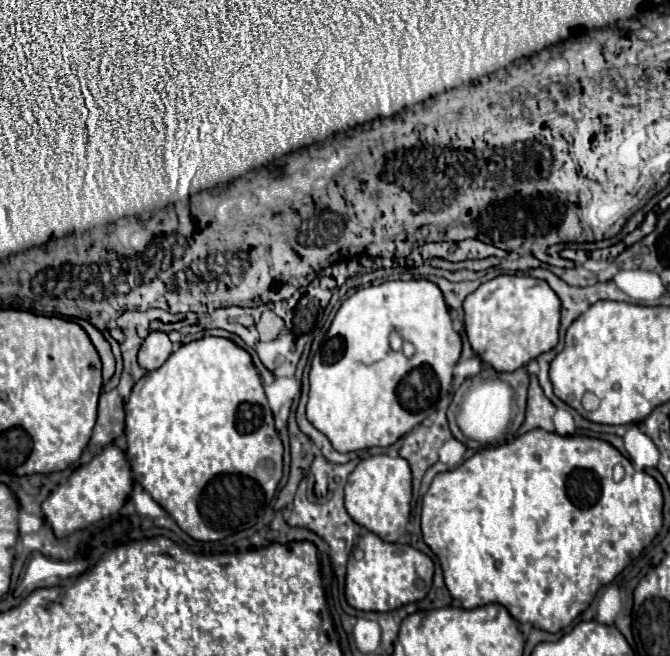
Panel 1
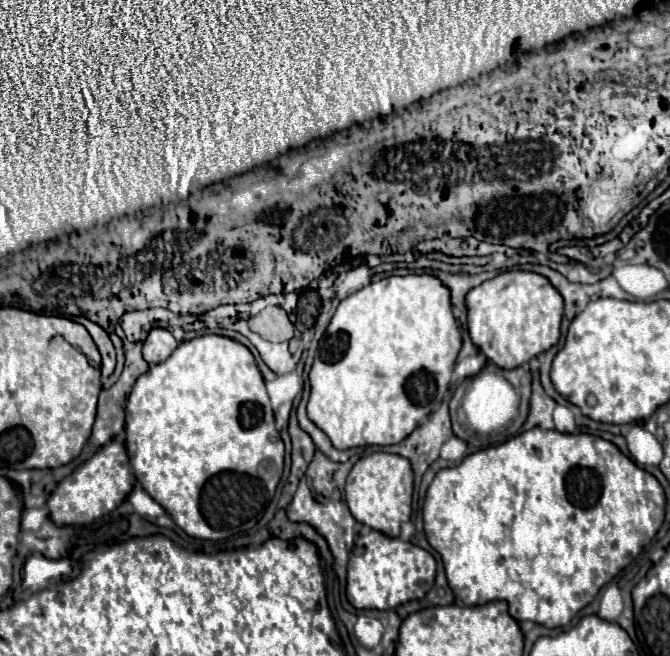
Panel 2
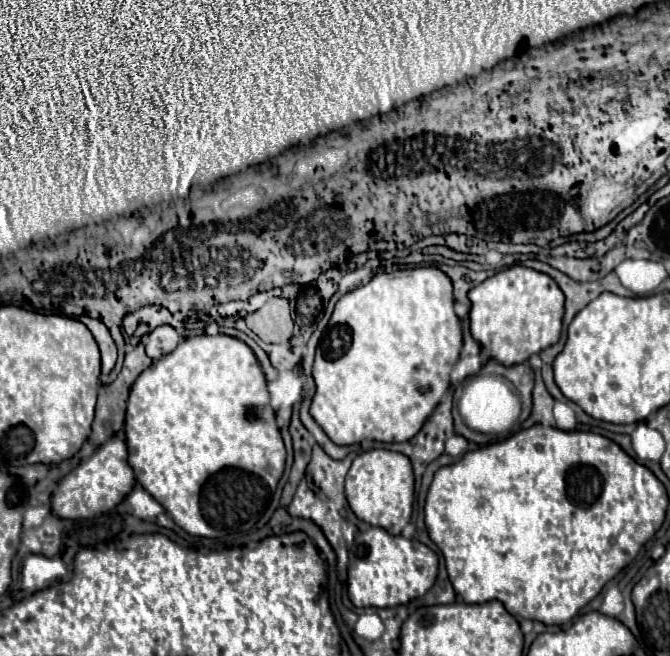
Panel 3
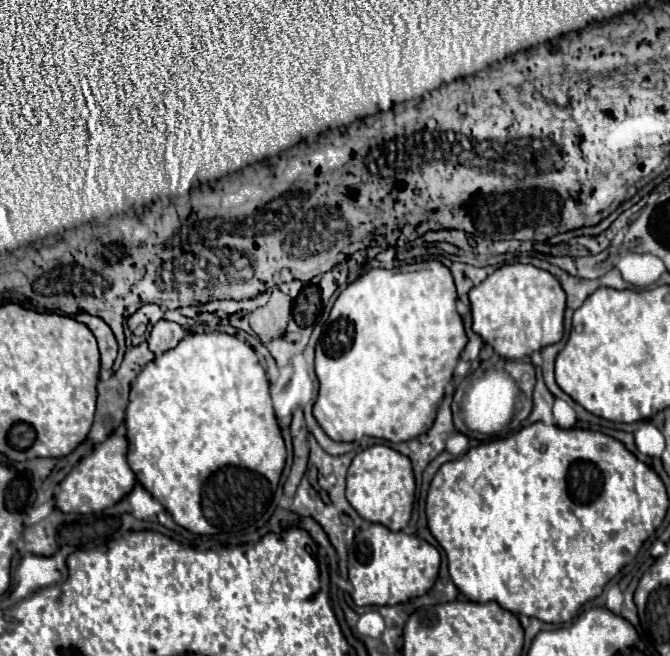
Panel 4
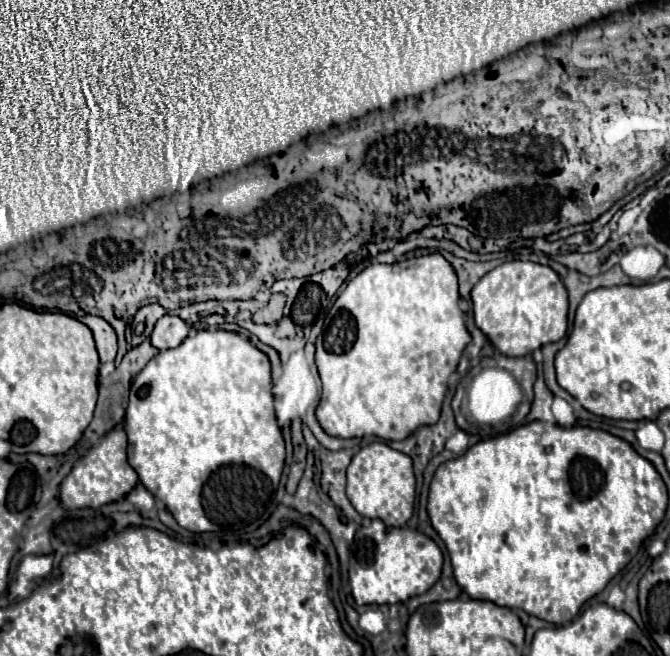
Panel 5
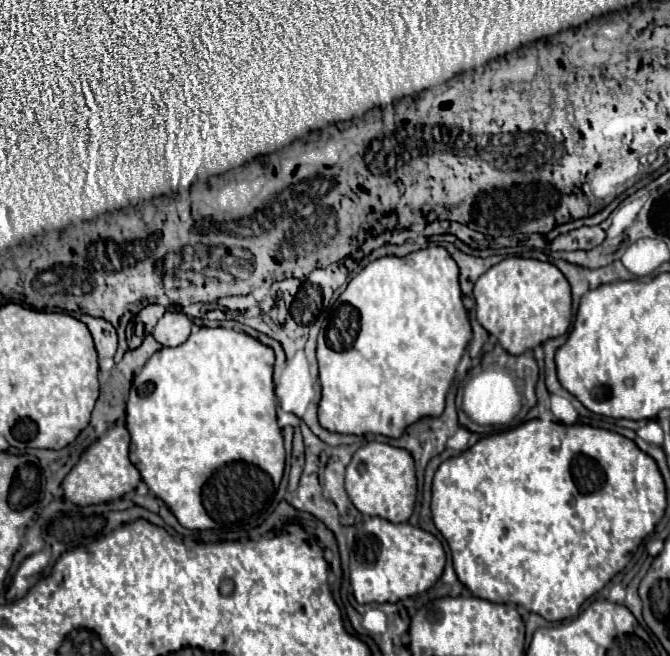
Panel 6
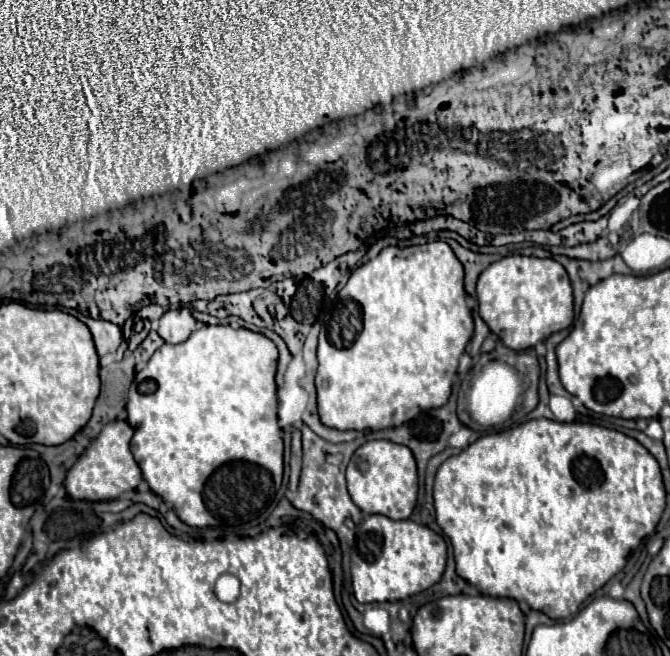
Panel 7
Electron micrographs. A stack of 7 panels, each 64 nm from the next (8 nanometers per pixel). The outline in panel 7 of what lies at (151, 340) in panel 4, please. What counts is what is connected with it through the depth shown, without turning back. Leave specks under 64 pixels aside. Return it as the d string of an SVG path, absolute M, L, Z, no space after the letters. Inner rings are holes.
M178 308L178 310L168 310L160 320L158 320L158 336L168 342L168 344L180 344L188 340L188 336L194 332L196 320L192 318L188 308Z

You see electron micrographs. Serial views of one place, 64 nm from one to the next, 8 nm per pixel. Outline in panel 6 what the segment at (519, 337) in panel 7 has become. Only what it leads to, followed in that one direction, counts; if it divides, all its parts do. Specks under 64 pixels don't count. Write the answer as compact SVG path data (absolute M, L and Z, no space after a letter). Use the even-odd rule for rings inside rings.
M506 258L484 272L474 286L476 318L508 354L524 354L546 340L562 336L570 326L570 286L564 274L550 262Z

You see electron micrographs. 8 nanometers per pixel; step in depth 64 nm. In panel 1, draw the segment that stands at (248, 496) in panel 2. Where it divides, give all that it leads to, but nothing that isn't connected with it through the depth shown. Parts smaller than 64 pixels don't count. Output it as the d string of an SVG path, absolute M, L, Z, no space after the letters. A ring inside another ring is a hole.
M206 336L200 340L194 340L190 344L182 344L176 352L170 354L170 358L156 370L148 372L146 376L142 376L134 388L132 394L128 398L126 404L126 440L128 440L128 450L126 450L126 458L130 462L132 472L136 474L136 480L142 484L142 488L176 520L176 524L194 540L202 540L202 542L214 542L214 540L222 540L234 532L246 530L250 526L256 524L258 514L270 504L276 486L283 476L283 445L278 438L278 432L274 428L274 420L272 420L272 410L268 406L264 388L262 388L262 380L252 364L252 358L246 350L242 350L240 346L236 346L232 340L226 338L216 338L216 336Z

